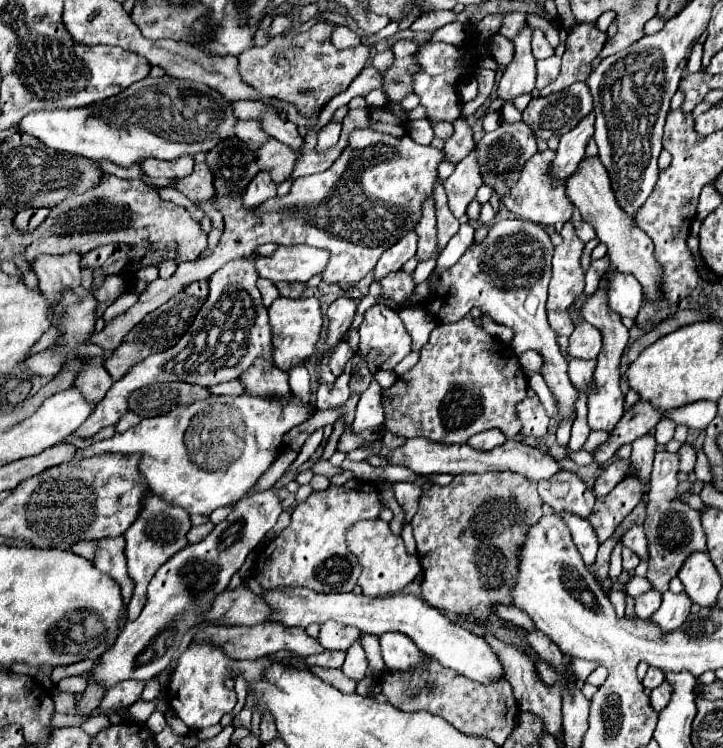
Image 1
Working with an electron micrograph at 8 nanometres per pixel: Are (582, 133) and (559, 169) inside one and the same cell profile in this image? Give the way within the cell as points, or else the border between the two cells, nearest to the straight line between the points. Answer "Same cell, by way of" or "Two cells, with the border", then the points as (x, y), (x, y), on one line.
Same cell, by way of (568, 168)

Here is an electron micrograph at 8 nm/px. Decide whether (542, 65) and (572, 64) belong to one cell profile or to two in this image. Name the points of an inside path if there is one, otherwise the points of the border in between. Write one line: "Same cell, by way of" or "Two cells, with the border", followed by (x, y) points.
Two cells, with the border (541, 91), (561, 73), (562, 58)

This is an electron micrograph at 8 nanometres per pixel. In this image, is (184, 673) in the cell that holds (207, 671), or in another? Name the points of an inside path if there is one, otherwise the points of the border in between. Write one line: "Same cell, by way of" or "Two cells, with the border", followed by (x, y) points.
Same cell, by way of (188, 664)

